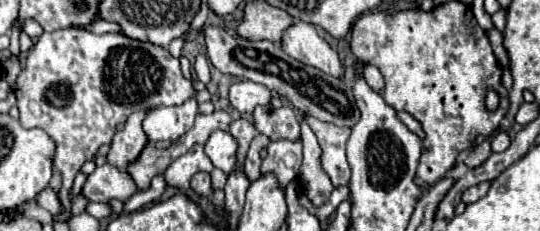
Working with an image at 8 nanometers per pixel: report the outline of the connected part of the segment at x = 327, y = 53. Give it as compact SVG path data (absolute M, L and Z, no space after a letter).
M296 22L294 26L290 26L284 32L280 46L288 56L296 58L302 64L308 64L308 66L314 66L314 68L326 72L328 76L342 78L342 74L344 74L338 54L328 46L328 42L324 38L318 36L318 32L312 24Z

